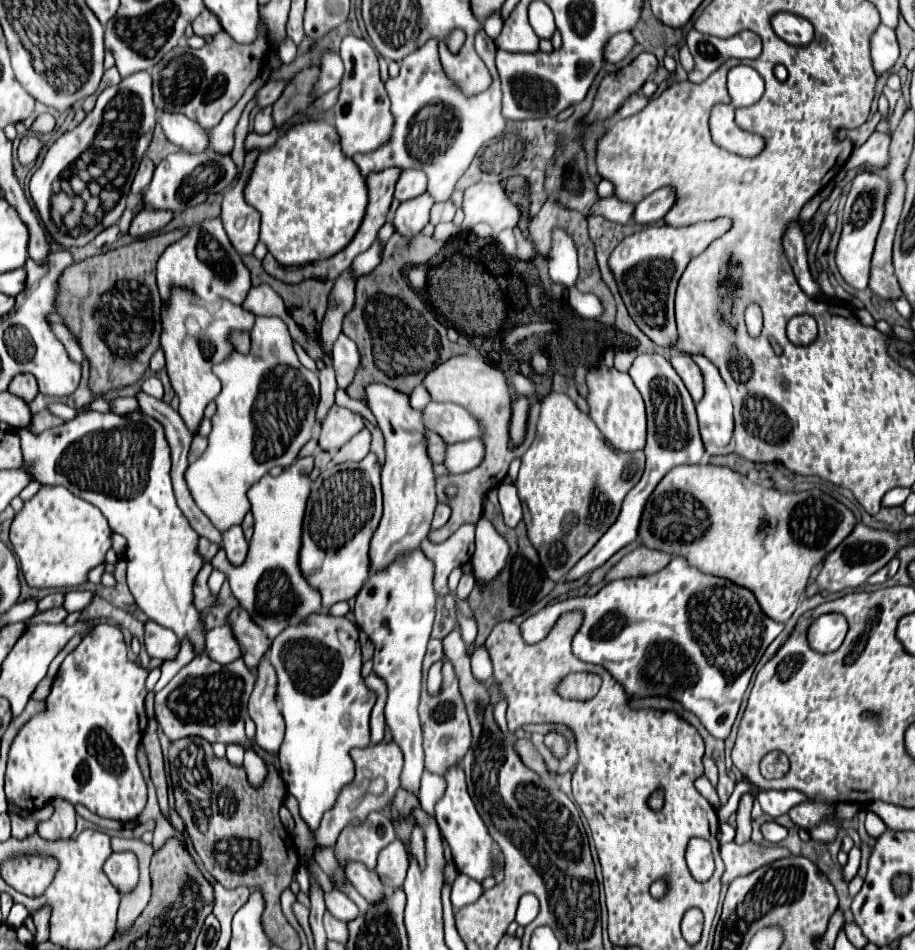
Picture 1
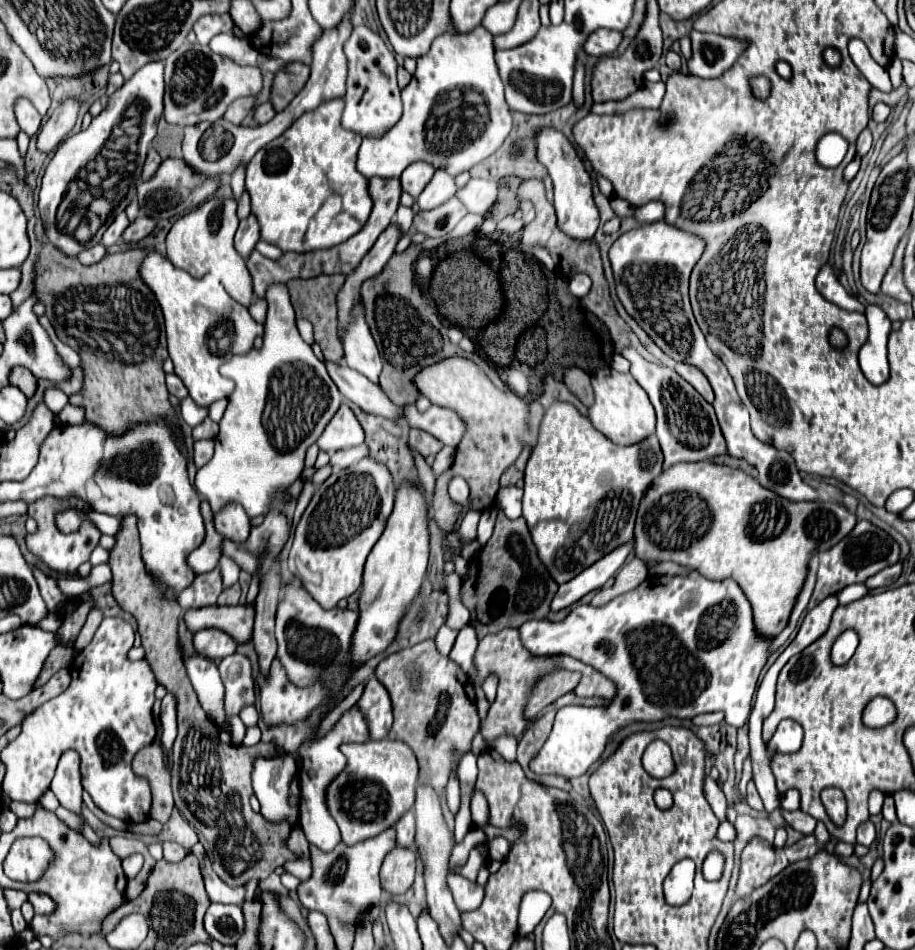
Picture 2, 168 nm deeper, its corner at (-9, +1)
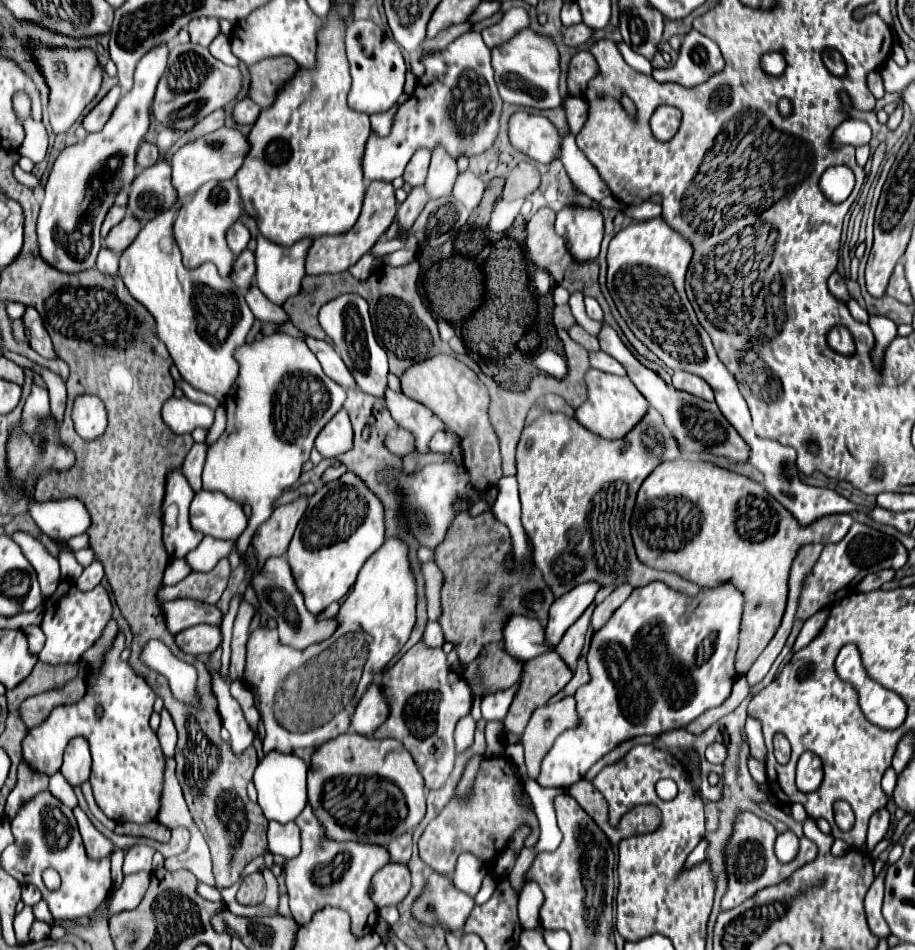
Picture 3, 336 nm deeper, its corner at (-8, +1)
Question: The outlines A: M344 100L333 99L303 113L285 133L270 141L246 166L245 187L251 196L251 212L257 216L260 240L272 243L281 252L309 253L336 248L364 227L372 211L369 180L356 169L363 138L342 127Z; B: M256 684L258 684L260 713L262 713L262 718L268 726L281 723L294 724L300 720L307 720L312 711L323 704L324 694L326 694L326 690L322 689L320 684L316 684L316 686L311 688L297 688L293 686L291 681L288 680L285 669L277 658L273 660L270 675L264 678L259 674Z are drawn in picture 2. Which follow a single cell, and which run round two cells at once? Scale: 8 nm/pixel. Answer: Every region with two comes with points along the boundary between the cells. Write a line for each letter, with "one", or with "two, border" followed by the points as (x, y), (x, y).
A: one
B: one

